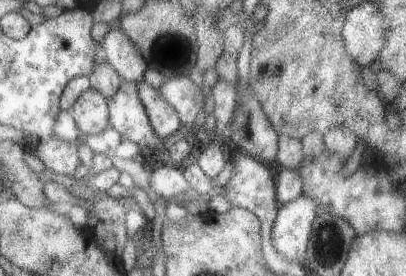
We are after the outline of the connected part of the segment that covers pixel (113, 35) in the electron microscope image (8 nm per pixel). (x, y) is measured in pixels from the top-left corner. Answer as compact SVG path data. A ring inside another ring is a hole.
M113 28L101 41L102 55L121 75L124 81L139 82L145 77L149 65L143 58L141 48L121 28Z

